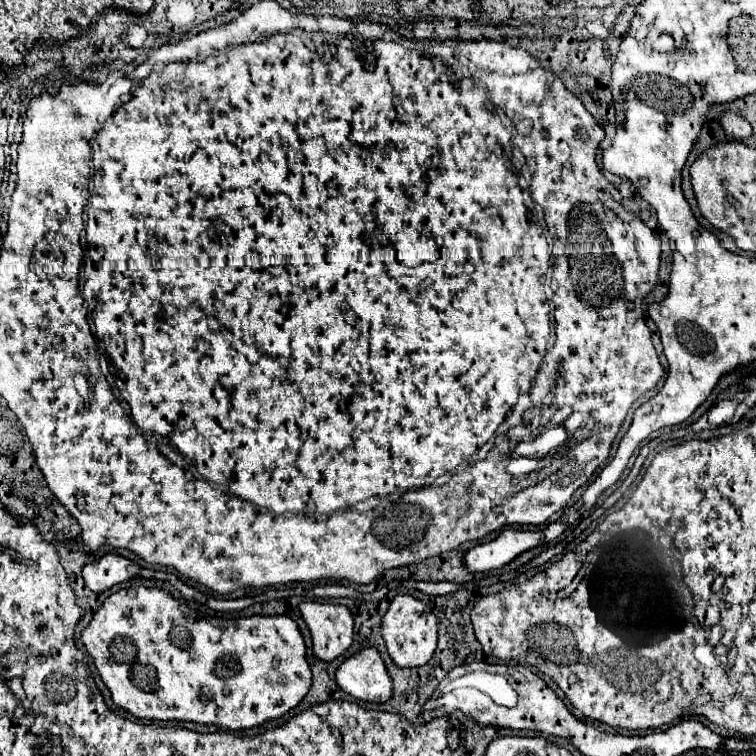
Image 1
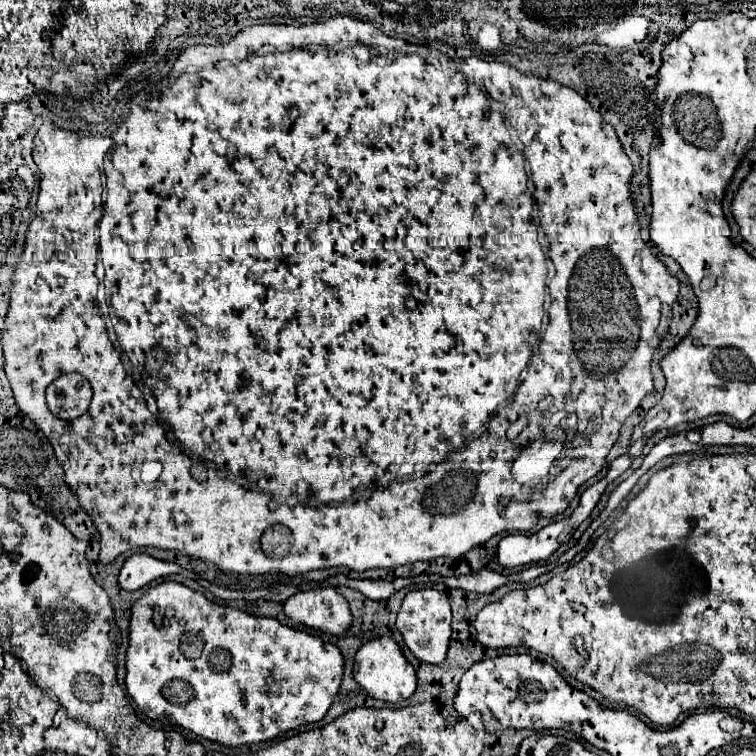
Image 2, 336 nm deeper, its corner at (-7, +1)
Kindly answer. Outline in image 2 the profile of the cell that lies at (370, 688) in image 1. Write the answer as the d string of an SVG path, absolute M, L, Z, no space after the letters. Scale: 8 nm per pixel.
M391 637L371 639L359 647L355 655L355 665L353 665L353 677L367 691L369 697L387 701L387 703L399 703L409 699L417 687L415 669L407 663L399 645Z

